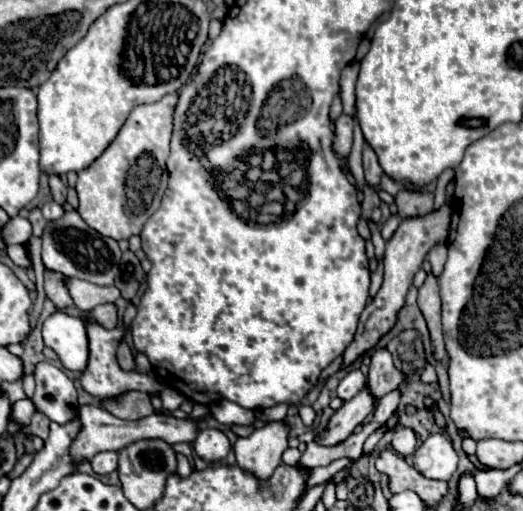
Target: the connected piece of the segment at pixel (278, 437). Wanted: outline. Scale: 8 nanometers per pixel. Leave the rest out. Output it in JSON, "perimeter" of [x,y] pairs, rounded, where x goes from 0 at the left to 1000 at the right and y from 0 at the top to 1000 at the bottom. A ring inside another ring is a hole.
{"perimeter":[[[535,822],[509,826],[478,853],[455,857],[447,869],[455,912],[486,924],[493,939],[516,935],[524,916],[539,904],[539,885],[551,877],[551,845],[554,830]]]}

